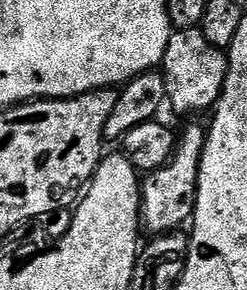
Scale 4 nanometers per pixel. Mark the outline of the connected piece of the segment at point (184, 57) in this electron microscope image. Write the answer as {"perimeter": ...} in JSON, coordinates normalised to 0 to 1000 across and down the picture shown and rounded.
{"perimeter":[[[806,97],[717,103],[680,155],[656,252],[680,321],[676,362],[700,366],[729,393],[810,393],[822,379],[854,383],[907,310],[907,279],[923,259],[923,190],[850,152],[850,138],[834,138]]]}

